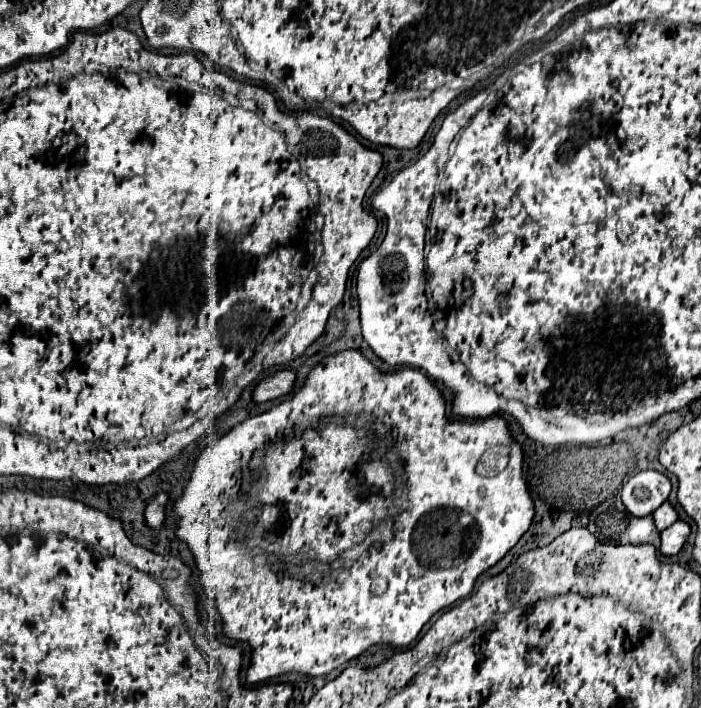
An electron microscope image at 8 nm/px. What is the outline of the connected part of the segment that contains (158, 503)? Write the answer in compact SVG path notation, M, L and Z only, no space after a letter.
M160 493L156 495L150 505L146 507L146 523L154 529L160 529L166 521L166 505L168 505L168 495Z

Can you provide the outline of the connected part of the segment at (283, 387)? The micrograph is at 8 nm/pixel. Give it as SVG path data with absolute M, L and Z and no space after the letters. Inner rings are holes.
M278 371L272 377L266 377L258 383L254 391L254 401L264 403L284 397L294 389L294 381L296 381L296 371Z

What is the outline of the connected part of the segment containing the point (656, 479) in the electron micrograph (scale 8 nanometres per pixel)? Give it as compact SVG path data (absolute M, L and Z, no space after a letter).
M640 471L622 487L622 503L634 517L654 513L670 495L672 483L660 471Z

